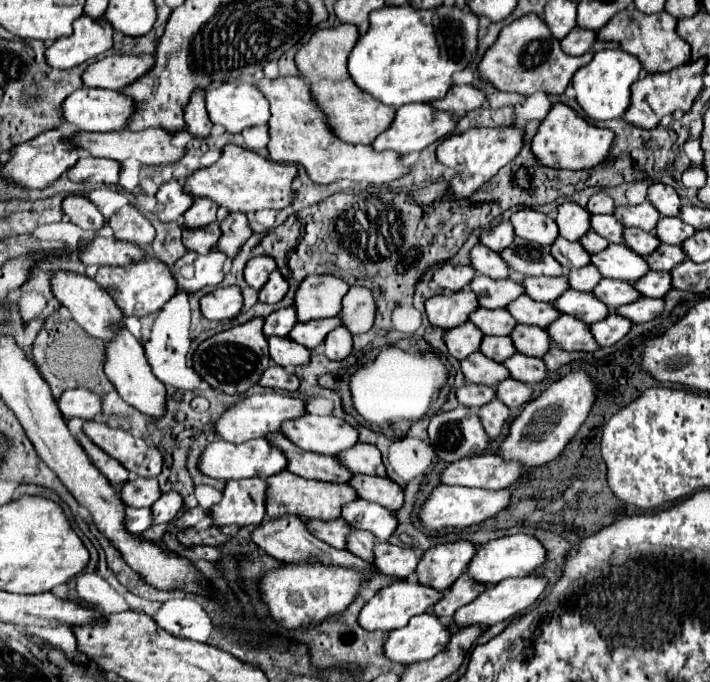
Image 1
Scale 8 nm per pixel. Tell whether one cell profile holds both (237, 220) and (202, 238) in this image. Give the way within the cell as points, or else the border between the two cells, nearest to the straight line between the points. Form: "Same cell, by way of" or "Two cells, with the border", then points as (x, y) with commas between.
Two cells, with the border (215, 249), (216, 244), (218, 243), (218, 240), (221, 236), (221, 223)

